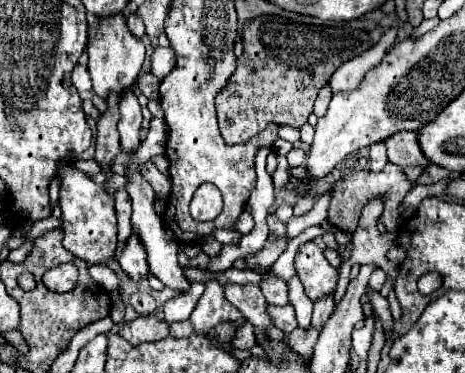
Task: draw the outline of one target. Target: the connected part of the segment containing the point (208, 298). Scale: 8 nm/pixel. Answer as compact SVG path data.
M207 282L207 288L197 302L193 314L191 314L191 324L195 328L195 334L207 336L217 324L225 320L241 320L239 308L233 308L229 300L223 296L223 286L217 282Z

